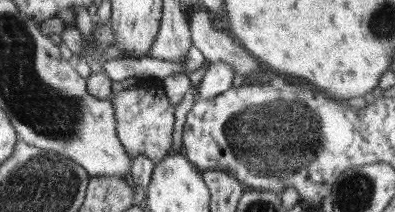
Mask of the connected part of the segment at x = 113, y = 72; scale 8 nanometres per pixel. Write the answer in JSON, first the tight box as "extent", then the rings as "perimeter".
{"extent":[103,46,205,84],"perimeter":[[[189,46],[187,56],[181,64],[167,64],[155,58],[141,58],[141,60],[131,60],[131,58],[123,58],[123,60],[111,60],[103,64],[103,74],[115,84],[127,84],[133,80],[165,80],[171,74],[177,76],[189,76],[191,72],[199,70],[205,64],[205,58],[201,56],[201,52],[193,46]]]}

